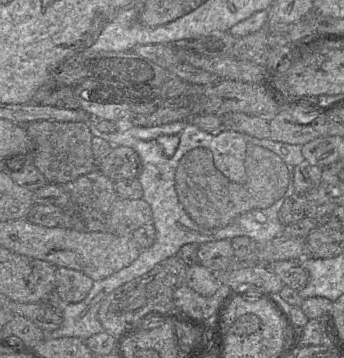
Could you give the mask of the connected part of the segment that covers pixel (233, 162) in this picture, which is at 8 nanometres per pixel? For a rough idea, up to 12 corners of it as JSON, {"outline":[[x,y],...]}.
{"outline":[[188,120],[93,136],[139,155],[156,238],[63,304],[104,331],[103,299],[186,244],[285,231],[302,145]]}

